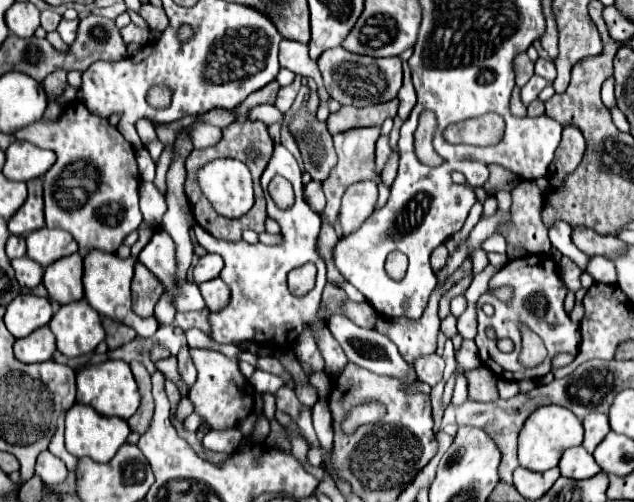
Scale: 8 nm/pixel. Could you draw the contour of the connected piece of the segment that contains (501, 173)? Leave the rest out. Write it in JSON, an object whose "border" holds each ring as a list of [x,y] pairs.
{"border":[[[489,165],[489,171],[491,171],[491,177],[489,177],[489,181],[483,185],[485,187],[485,191],[487,193],[497,193],[497,189],[513,189],[517,183],[519,183],[519,179],[513,175],[513,173],[509,173],[509,171],[505,171],[503,167],[499,167],[499,165]]]}

